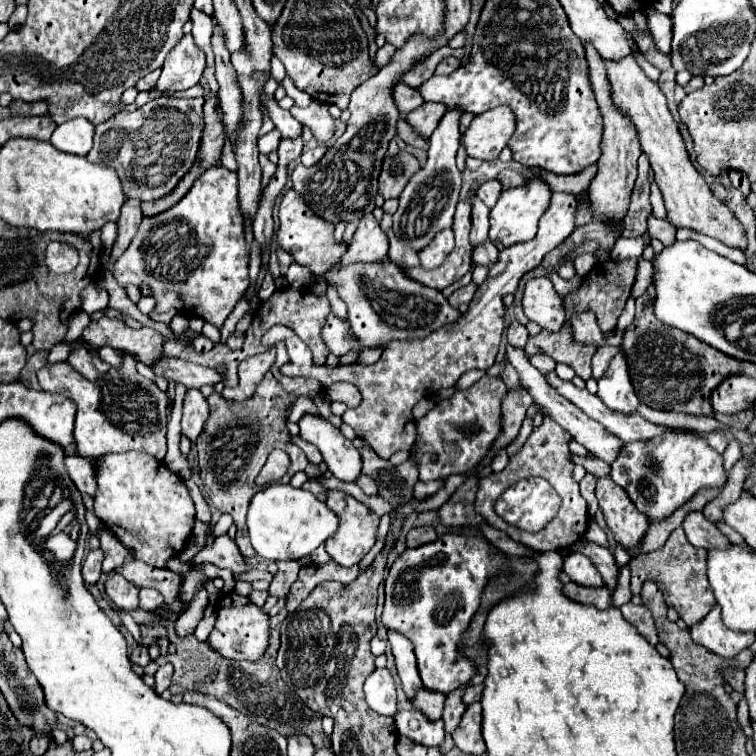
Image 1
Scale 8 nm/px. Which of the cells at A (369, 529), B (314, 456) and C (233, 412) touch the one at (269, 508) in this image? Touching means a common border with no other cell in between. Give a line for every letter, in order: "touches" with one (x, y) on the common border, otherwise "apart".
A: touches (337, 519)
B: apart
C: touches (246, 523)

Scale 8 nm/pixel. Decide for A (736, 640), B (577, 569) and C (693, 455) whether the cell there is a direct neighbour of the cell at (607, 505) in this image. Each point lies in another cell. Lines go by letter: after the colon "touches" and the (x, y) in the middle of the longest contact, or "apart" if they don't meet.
A: apart
B: apart
C: touches (630, 497)

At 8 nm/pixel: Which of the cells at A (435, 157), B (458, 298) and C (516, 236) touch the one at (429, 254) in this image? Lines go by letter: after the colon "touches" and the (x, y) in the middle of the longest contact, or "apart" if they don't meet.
A: touches (434, 237)
B: apart
C: apart

